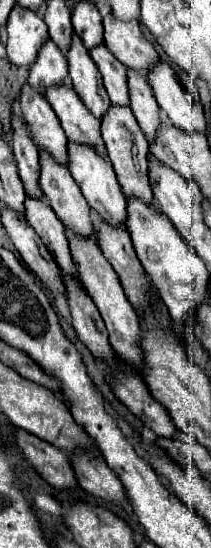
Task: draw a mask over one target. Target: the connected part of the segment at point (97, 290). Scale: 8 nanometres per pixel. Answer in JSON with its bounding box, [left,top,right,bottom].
[65,228,141,372]

